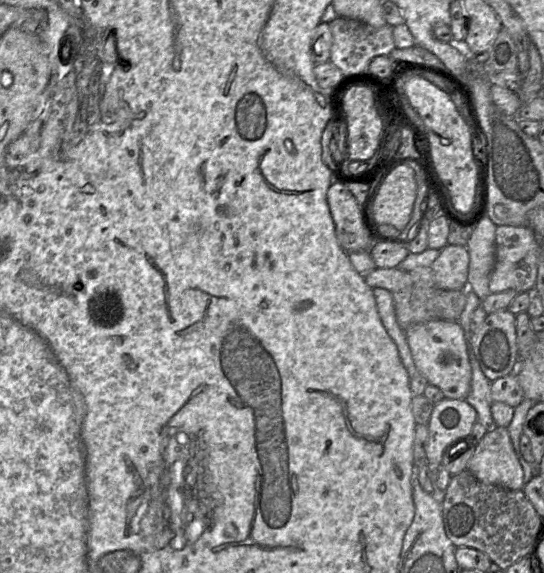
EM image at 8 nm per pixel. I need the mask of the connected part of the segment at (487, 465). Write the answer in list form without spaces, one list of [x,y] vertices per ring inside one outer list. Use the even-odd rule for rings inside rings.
[[[494,424],[487,430],[476,444],[467,470],[485,484],[511,490],[524,487],[524,472],[506,427]]]

